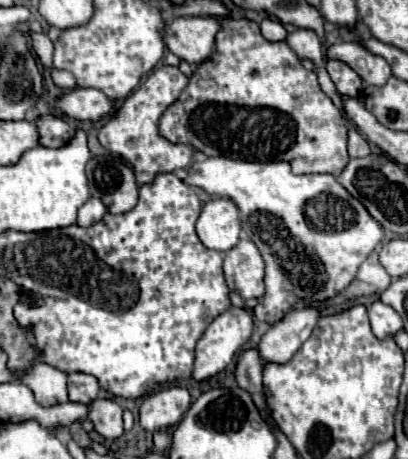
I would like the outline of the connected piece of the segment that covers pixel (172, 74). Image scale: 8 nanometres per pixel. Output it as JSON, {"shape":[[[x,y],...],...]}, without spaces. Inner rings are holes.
{"shape":[[[164,65],[160,69],[154,69],[150,77],[124,101],[124,105],[116,111],[116,115],[108,119],[106,125],[98,131],[98,141],[104,149],[132,163],[138,185],[150,183],[150,179],[154,179],[154,175],[158,173],[176,171],[190,165],[192,151],[194,151],[190,145],[174,145],[158,135],[160,115],[168,105],[172,105],[178,99],[186,83],[188,83],[188,77],[178,67]]]}

